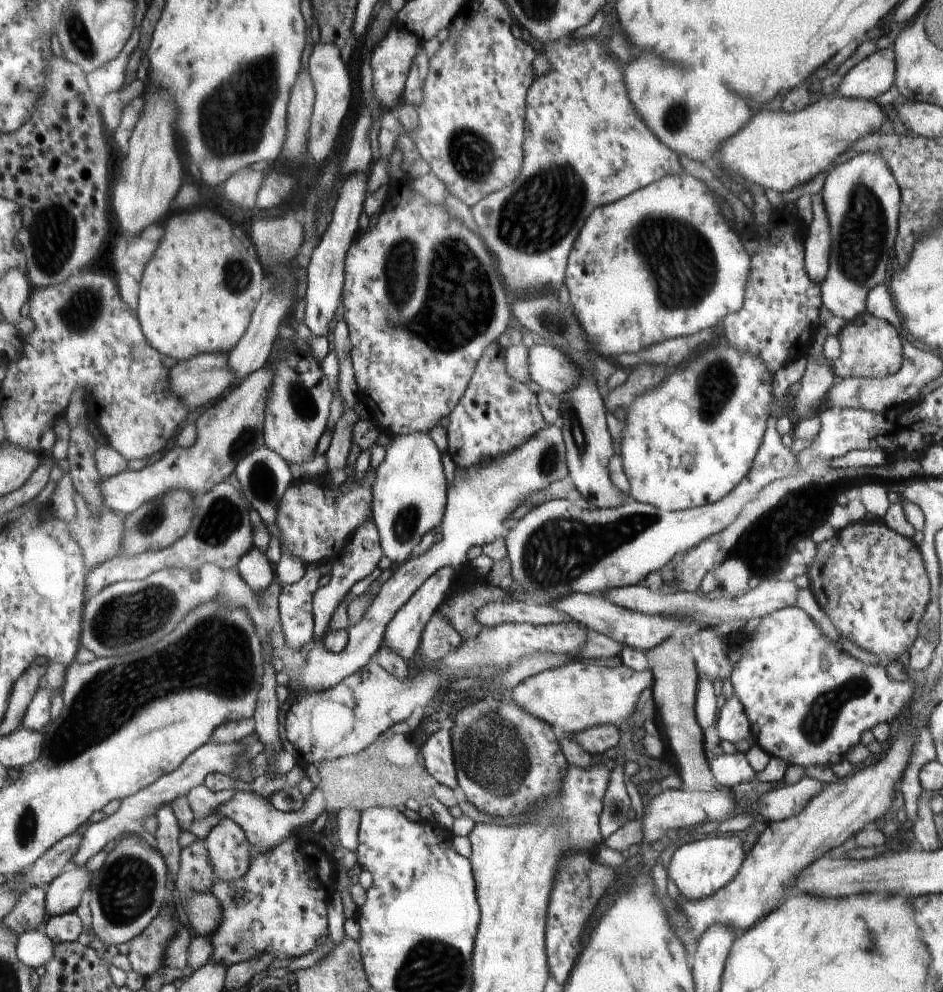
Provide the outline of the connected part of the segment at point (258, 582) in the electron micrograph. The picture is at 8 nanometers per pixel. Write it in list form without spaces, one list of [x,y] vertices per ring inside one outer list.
[[[255,547],[250,548],[240,558],[237,571],[252,592],[260,592],[260,590],[270,588],[270,584],[276,578],[274,564],[268,560],[266,553]]]

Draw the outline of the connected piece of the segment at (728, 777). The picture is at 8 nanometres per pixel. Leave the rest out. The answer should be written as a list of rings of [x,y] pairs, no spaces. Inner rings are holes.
[[[744,753],[714,755],[709,766],[721,788],[753,780],[754,773]]]

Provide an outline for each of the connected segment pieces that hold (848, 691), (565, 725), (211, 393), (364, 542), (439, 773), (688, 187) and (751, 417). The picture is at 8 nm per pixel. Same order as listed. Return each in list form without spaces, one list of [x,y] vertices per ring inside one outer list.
[[[786,606],[762,617],[754,638],[750,640],[748,652],[740,656],[730,678],[734,692],[746,710],[754,743],[770,756],[788,762],[789,766],[837,764],[836,756],[859,744],[862,732],[880,722],[890,724],[910,700],[918,699],[920,693],[912,680],[897,682],[889,678],[885,663],[864,664],[834,646],[834,642],[822,634],[820,626],[794,606]]]
[[[582,660],[544,670],[520,682],[509,699],[520,704],[536,718],[548,722],[555,733],[580,733],[594,726],[616,726],[634,714],[638,696],[644,688],[652,686],[650,672],[635,672],[625,665],[616,668],[584,664]]]
[[[204,352],[196,357],[188,358],[188,360],[178,361],[178,364],[168,374],[168,382],[172,384],[170,392],[174,396],[182,398],[184,404],[190,410],[212,402],[212,400],[221,396],[227,388],[235,384],[234,372],[228,370],[228,355],[228,352],[224,352],[224,354],[220,354],[220,352]]]
[[[371,519],[364,522],[362,526],[352,536],[352,541],[348,542],[344,558],[340,562],[332,564],[328,571],[330,573],[330,582],[324,588],[314,594],[313,597],[313,618],[314,618],[314,640],[318,640],[327,630],[331,618],[343,601],[348,592],[352,591],[354,585],[363,581],[366,574],[377,568],[383,556],[380,545],[378,530]]]
[[[447,724],[427,738],[419,754],[424,767],[439,784],[452,791],[459,786],[455,756],[452,750],[451,730]]]
[[[688,172],[668,174],[668,178],[612,206],[602,206],[602,228],[600,210],[592,214],[592,222],[583,228],[584,234],[576,238],[576,250],[571,252],[572,262],[567,264],[566,277],[572,307],[588,338],[598,342],[598,355],[615,362],[618,354],[645,350],[668,338],[690,336],[698,330],[712,328],[728,314],[743,310],[750,256],[722,218],[714,202],[714,192]]]
[[[720,329],[717,331],[716,336],[710,344],[702,346],[692,352],[691,357],[688,359],[688,364],[685,368],[674,370],[670,372],[668,380],[652,390],[652,392],[646,392],[642,396],[638,396],[626,410],[625,426],[622,430],[622,465],[624,473],[630,482],[630,494],[637,502],[645,503],[651,506],[656,506],[662,511],[684,511],[692,508],[712,504],[712,502],[718,502],[722,498],[727,497],[743,480],[751,473],[752,464],[756,460],[756,454],[759,453],[760,446],[763,445],[764,435],[767,429],[768,408],[772,406],[774,402],[773,396],[770,396],[770,380],[772,380],[772,388],[774,381],[774,374],[768,372],[768,366],[764,366],[766,362],[762,362],[758,356],[752,356],[750,352],[746,350],[738,350],[736,346],[732,346],[726,336]]]

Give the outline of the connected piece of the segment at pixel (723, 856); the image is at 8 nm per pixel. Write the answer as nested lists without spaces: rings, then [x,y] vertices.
[[[713,834],[706,837],[706,840],[696,840],[681,845],[673,853],[667,872],[669,878],[678,887],[681,897],[686,900],[702,900],[729,885],[736,874],[739,874],[746,859],[747,853],[743,847],[743,840],[738,835]]]

